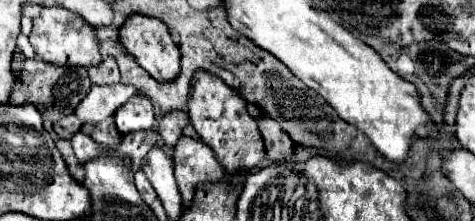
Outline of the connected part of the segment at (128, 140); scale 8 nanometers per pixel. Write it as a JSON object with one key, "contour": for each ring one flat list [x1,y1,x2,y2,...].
{"contour":[[136,131,136,133,124,135,122,137,122,143,116,149,108,149,108,155,118,157,118,159,130,159,132,161,132,171,136,173,142,167,144,155,156,143,162,147,164,153,168,153,170,157,174,157,174,149,170,149,168,145,164,145,162,137,148,137,148,131]]}

